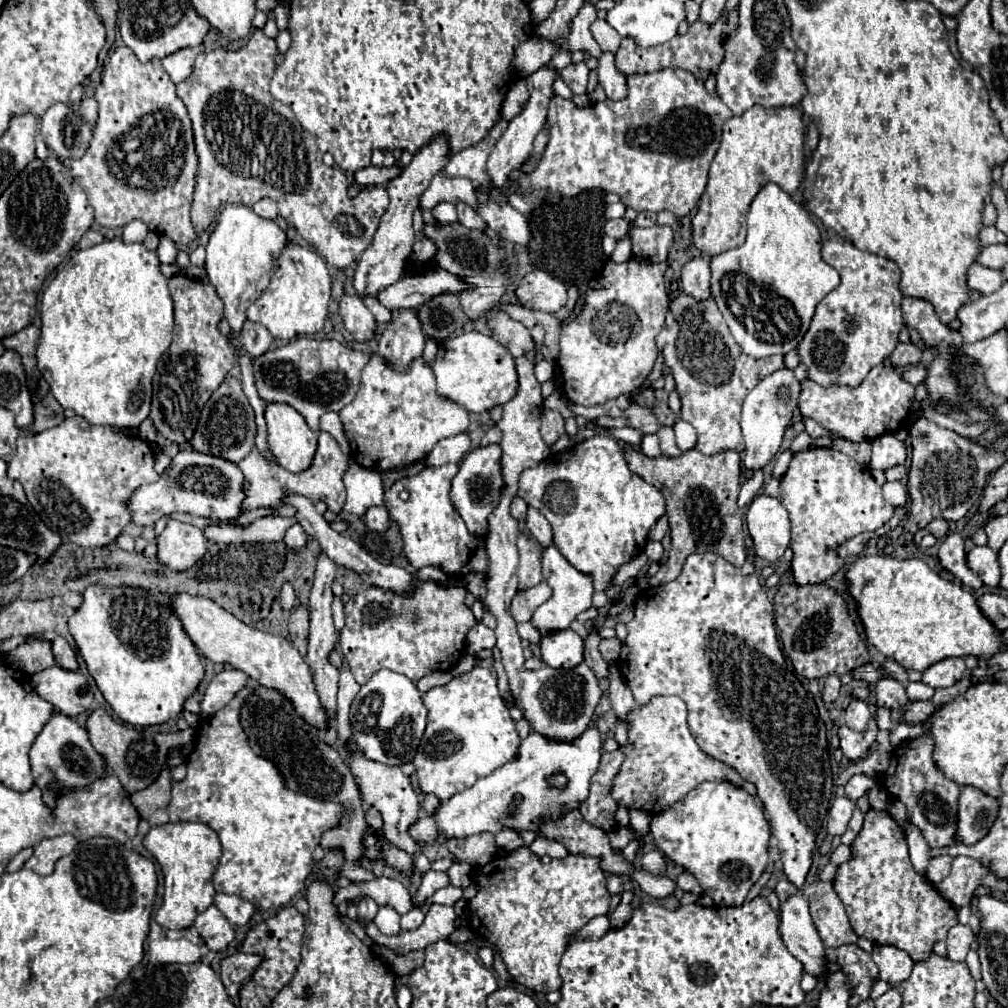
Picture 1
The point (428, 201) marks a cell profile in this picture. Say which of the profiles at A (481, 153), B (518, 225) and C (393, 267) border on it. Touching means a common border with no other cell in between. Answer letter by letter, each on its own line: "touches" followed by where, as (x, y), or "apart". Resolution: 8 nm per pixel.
A: touches (461, 177)
B: touches (478, 199)
C: touches (426, 187)

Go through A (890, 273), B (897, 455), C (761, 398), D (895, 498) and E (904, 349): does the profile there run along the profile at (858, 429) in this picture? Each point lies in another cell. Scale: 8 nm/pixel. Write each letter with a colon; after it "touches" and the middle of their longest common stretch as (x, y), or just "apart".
A: touches (844, 385)
B: touches (883, 434)
C: touches (799, 394)
D: apart
E: touches (892, 366)

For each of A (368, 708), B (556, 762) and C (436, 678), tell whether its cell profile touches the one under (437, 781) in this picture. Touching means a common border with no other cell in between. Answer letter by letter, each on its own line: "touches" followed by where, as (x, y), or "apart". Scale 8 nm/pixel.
A: touches (425, 726)
B: touches (486, 775)
C: touches (438, 686)

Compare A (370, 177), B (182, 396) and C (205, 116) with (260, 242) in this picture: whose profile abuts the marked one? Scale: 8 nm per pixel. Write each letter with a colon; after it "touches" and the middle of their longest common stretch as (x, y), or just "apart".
A: apart
B: touches (218, 297)
C: touches (224, 205)

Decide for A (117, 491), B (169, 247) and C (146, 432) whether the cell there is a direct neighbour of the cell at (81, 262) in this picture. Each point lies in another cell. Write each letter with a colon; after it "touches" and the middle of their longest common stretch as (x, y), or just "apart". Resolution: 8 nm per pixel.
A: touches (94, 424)
B: touches (158, 257)
C: touches (141, 422)

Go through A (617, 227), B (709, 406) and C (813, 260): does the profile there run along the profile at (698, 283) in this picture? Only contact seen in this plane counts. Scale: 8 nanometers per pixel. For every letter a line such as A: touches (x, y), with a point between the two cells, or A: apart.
A: apart
B: touches (694, 297)
C: touches (709, 269)

